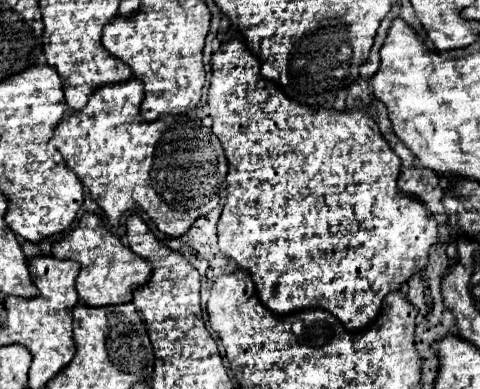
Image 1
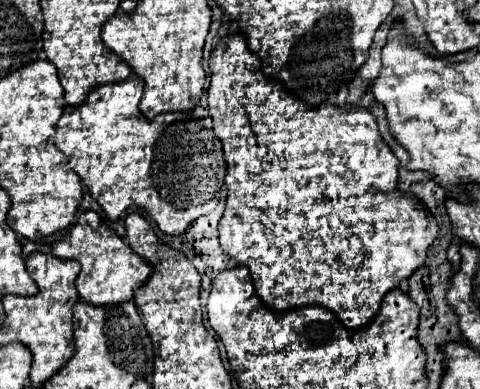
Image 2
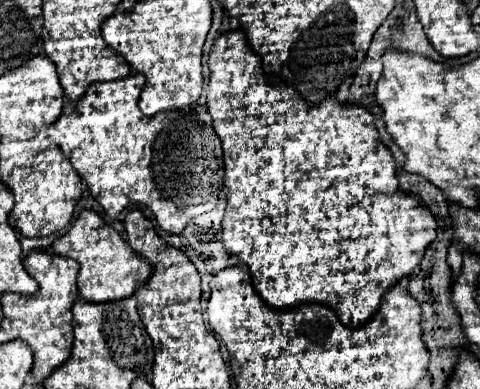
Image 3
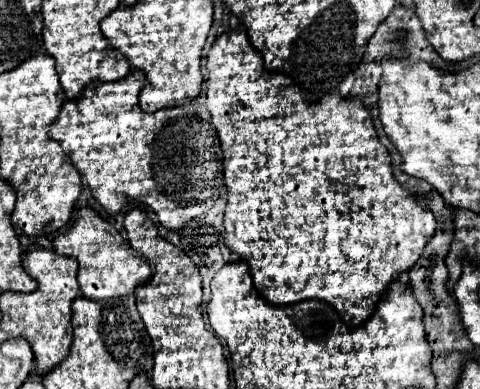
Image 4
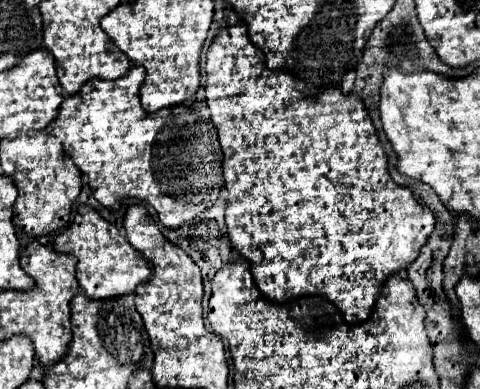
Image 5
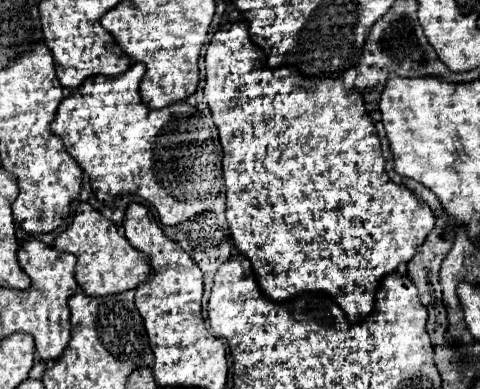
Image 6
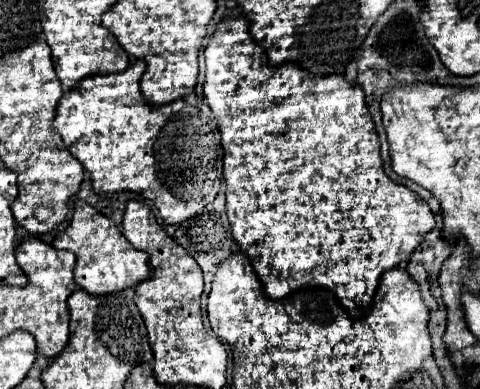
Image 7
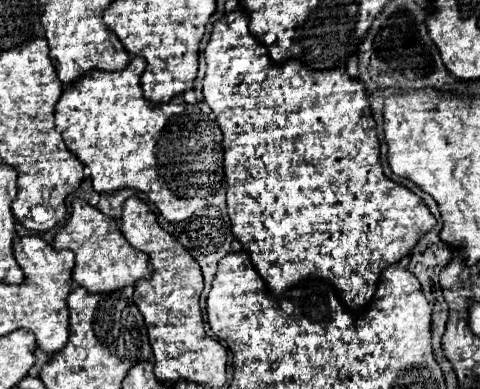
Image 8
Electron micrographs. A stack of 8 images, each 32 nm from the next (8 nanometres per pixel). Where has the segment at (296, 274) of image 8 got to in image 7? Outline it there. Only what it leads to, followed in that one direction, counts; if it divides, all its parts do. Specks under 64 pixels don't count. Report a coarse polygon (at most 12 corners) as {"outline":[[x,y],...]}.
{"outline":[[206,46],[232,236],[360,318],[434,228],[364,92]]}

